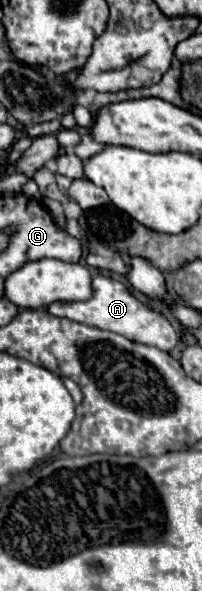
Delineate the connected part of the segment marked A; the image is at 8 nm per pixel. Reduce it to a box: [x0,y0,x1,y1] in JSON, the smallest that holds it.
[48,276,178,352]

